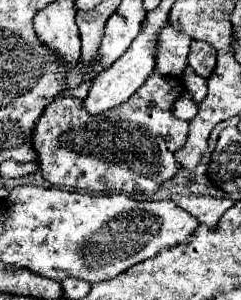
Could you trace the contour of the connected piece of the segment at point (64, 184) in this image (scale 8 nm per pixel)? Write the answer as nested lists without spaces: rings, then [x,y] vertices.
[[[151,74],[147,82],[121,106],[93,118],[81,100],[59,98],[37,120],[33,148],[41,176],[61,188],[89,192],[123,192],[129,196],[153,196],[159,186],[179,172],[173,154],[185,144],[187,122],[171,114],[173,102],[183,94],[183,80]]]

